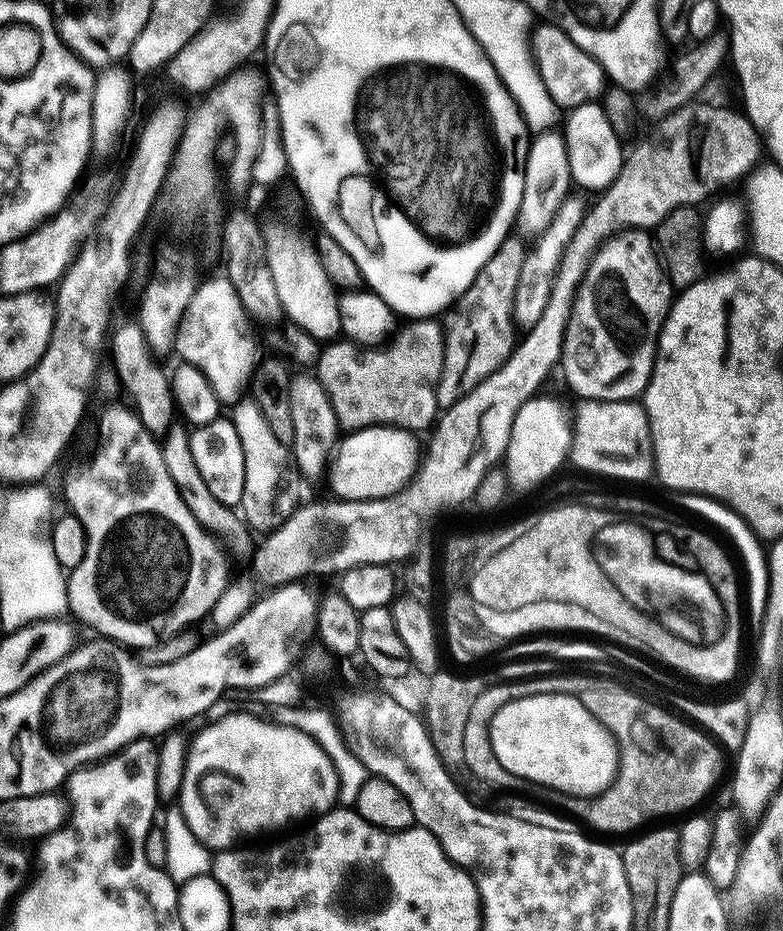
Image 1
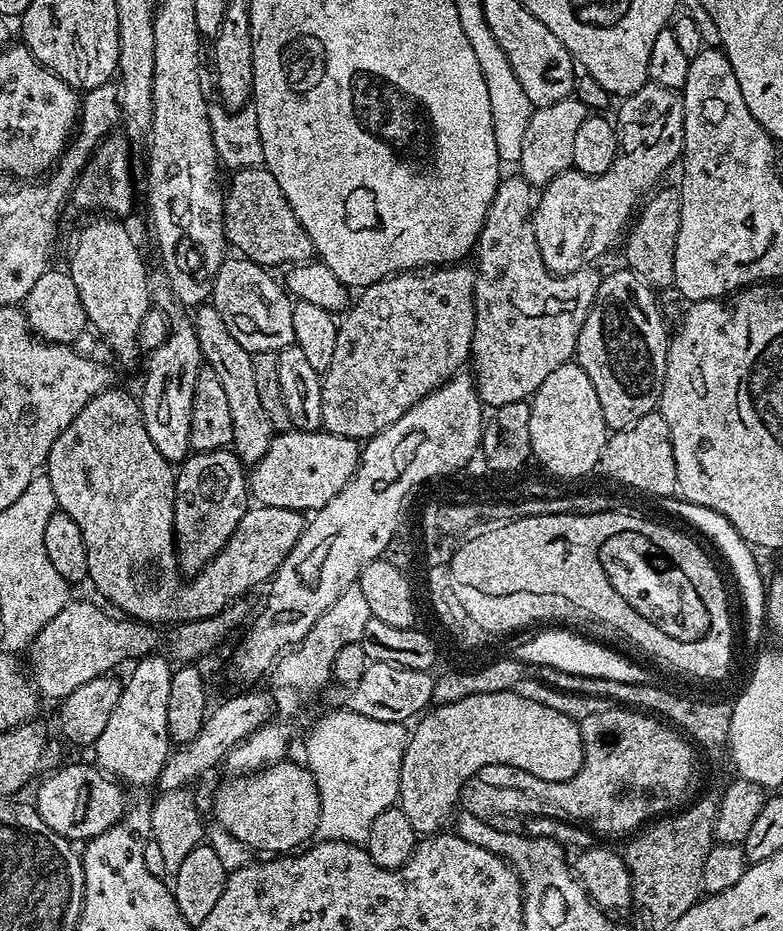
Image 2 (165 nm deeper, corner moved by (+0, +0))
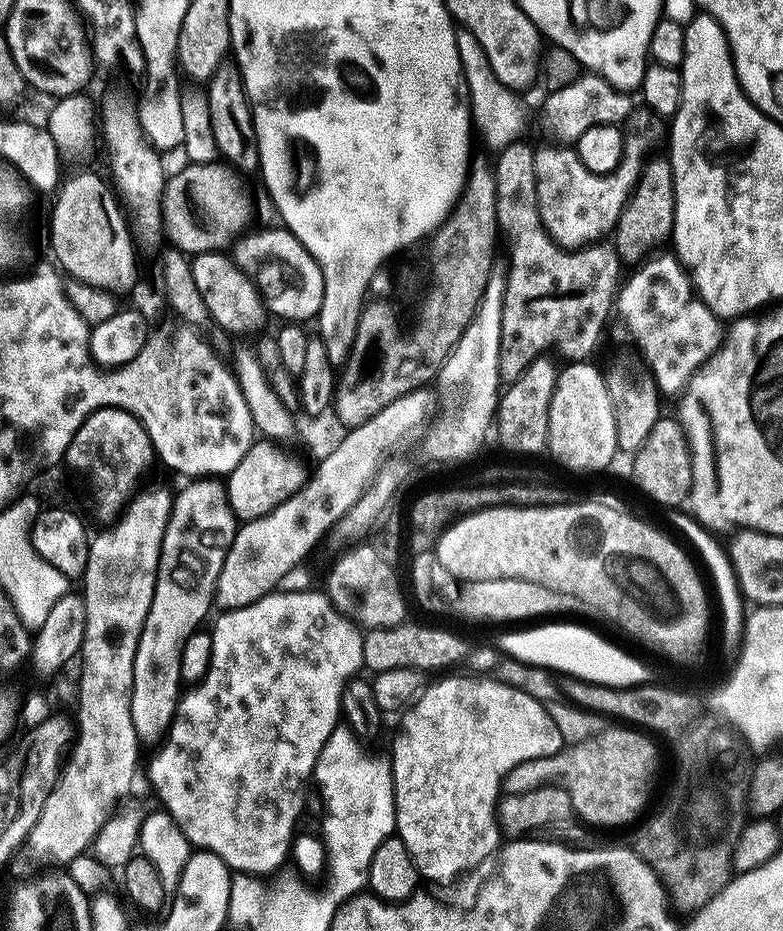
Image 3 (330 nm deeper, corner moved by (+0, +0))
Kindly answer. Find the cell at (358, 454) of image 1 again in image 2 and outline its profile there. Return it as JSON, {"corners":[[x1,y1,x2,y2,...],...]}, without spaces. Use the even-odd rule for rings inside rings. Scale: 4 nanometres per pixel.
{"corners":[[323,430,273,435,270,450,251,469,251,499,265,508,289,508,301,514,327,509,352,476,357,475,361,459,362,448,357,441]]}

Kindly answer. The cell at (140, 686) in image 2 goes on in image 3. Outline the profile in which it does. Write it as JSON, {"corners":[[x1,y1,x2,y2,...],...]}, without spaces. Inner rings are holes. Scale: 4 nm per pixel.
{"corners":[[196,478,191,482,185,483,181,492,175,493,172,502,172,517,168,520,166,526,166,534,162,538,162,550,160,551,160,565,158,566,158,574,156,575,156,585,154,586,154,598,150,602,150,614,146,614,146,622,142,626,142,634,138,638,138,650,134,654,134,686,132,687,132,721,134,722,134,730,137,737,141,741,156,740,159,741,161,737,167,733,171,723,172,717,176,715,176,706,182,695,182,679,180,677,180,663,182,662,182,646,186,646,186,642,194,635,201,627,200,624,208,616,208,611,214,608,214,601,216,599,216,583,220,577,220,571,224,565,224,559,228,553,228,548,234,542,236,537,236,529,238,521,236,515,232,512,232,507,228,501,228,489,219,479,216,478]]}

